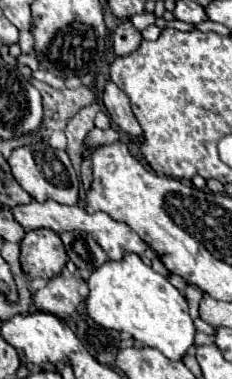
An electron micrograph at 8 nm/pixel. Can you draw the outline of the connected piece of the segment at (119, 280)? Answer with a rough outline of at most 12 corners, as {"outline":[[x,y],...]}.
{"outline":[[126,252],[86,280],[88,316],[182,360],[188,304]]}

